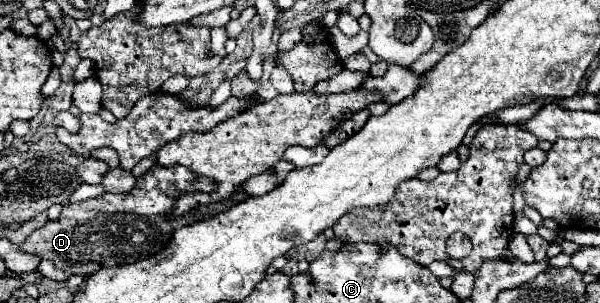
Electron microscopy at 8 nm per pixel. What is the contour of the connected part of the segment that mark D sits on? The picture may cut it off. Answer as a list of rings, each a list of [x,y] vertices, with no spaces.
[[[151,167],[145,175],[137,179],[137,185],[127,195],[103,193],[97,199],[87,199],[81,203],[69,203],[61,209],[61,217],[57,221],[47,221],[45,227],[33,231],[21,247],[21,251],[33,253],[41,257],[41,275],[55,281],[67,281],[71,275],[91,277],[103,267],[117,267],[123,263],[135,263],[149,255],[157,255],[169,245],[173,239],[173,231],[195,223],[197,219],[207,219],[209,215],[217,215],[231,205],[243,201],[245,191],[241,187],[225,199],[225,203],[201,205],[193,211],[187,211],[183,217],[173,217],[175,201],[183,193],[211,193],[217,185],[209,177],[199,177],[187,167]]]

